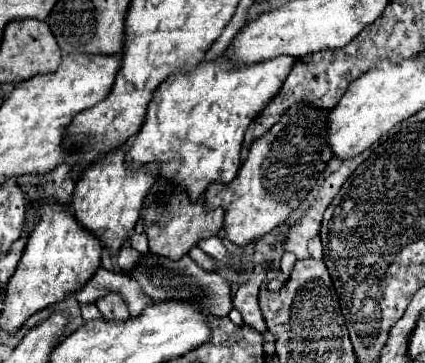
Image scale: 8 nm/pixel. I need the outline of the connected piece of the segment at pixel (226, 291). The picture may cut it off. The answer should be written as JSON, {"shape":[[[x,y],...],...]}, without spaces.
{"shape":[[[145,253],[141,255],[141,259],[137,261],[137,265],[125,273],[127,277],[135,279],[143,293],[155,301],[163,301],[163,299],[183,299],[183,301],[197,301],[201,307],[205,307],[207,313],[211,315],[229,315],[229,311],[233,309],[231,305],[231,289],[229,283],[219,277],[217,273],[209,273],[203,271],[189,255],[181,257],[179,261],[163,257],[163,255],[155,255],[155,253]]]}

